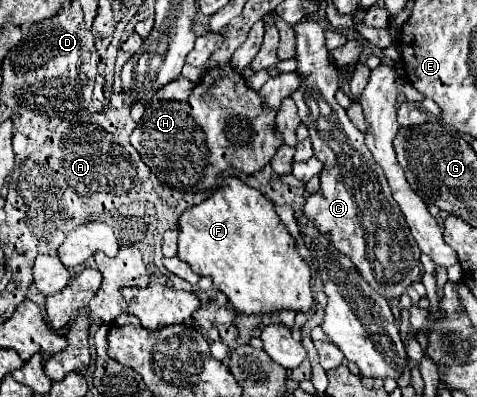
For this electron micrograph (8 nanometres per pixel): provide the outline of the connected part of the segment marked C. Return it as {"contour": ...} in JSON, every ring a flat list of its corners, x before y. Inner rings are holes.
{"contour":[[305,16,293,26,293,30,297,40,295,72,299,74,301,84,291,98,299,110,301,122,311,134,317,160,325,164,323,172,319,174,321,190,307,198,305,214,323,234,329,236,337,250,353,260,361,276,381,296,387,300,399,298,421,274,419,246,415,246,415,252,411,252,409,242,415,244,415,240,411,238,401,208,389,204,393,196,381,166,367,150,365,136,353,126,345,110,335,102,335,92,341,86,341,78,329,58,321,22,313,16]]}

